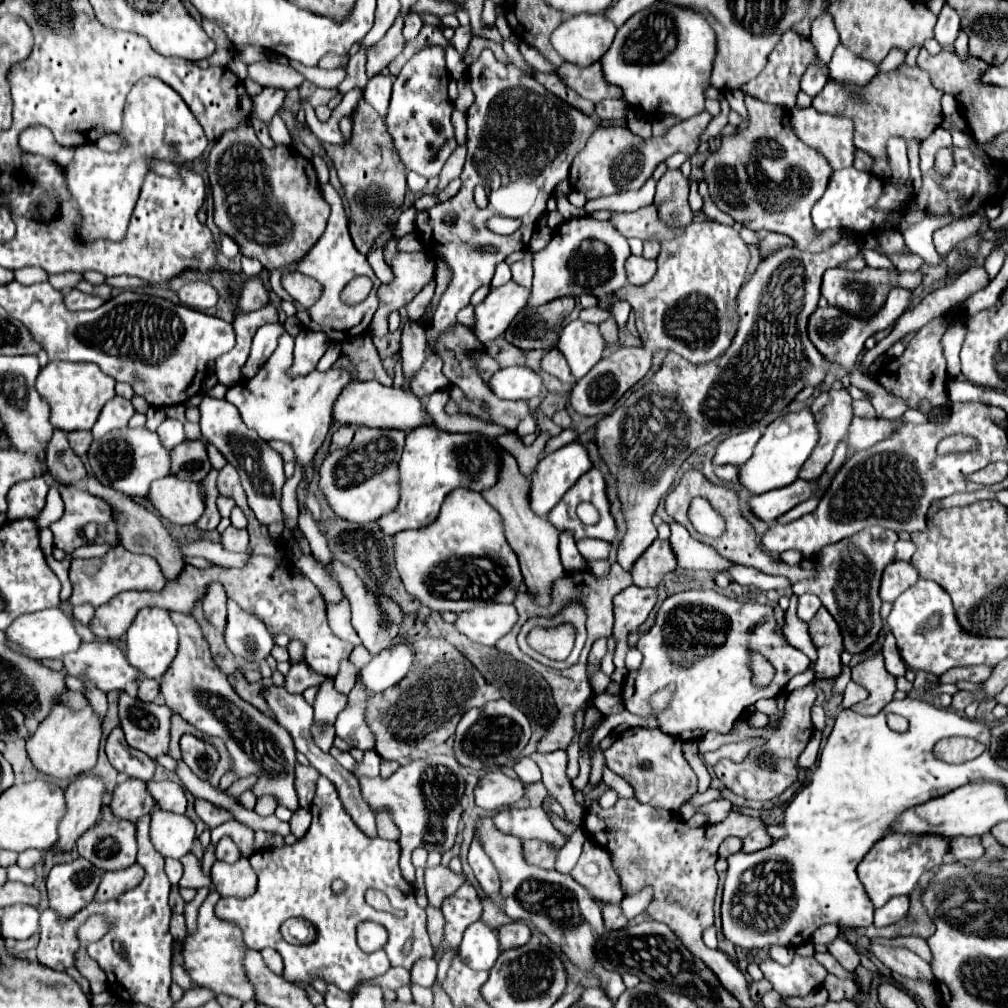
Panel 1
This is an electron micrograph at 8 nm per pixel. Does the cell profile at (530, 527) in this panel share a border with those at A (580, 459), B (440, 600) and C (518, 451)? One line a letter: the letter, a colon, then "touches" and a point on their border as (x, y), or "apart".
A: touches (529, 501)
B: touches (505, 535)
C: touches (515, 460)

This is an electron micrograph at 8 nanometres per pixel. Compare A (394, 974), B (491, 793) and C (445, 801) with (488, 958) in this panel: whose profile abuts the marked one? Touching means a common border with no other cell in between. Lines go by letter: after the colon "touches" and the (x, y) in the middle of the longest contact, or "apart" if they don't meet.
A: apart
B: apart
C: apart

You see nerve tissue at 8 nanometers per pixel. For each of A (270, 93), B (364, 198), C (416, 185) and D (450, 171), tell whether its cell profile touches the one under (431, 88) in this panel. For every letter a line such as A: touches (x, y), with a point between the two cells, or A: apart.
A: apart
B: touches (393, 145)
C: touches (419, 174)
D: touches (446, 160)

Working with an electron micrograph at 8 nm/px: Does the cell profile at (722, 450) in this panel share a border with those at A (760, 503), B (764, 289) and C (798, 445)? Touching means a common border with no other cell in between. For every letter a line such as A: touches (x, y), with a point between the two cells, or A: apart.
A: apart
B: touches (735, 433)
C: touches (754, 448)

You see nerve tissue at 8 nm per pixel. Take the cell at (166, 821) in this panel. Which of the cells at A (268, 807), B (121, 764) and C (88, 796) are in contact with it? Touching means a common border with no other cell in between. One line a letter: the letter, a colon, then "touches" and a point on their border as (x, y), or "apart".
A: apart
B: apart
C: apart

